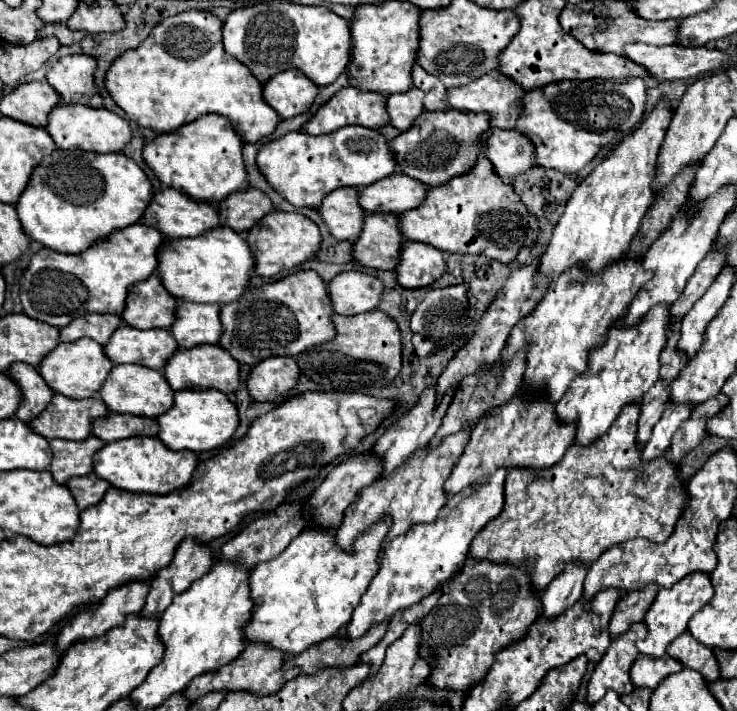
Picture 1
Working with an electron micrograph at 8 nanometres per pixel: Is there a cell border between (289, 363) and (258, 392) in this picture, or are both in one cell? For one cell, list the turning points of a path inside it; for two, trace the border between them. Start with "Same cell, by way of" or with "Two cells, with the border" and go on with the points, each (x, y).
Same cell, by way of (278, 375), (266, 388), (259, 394)

